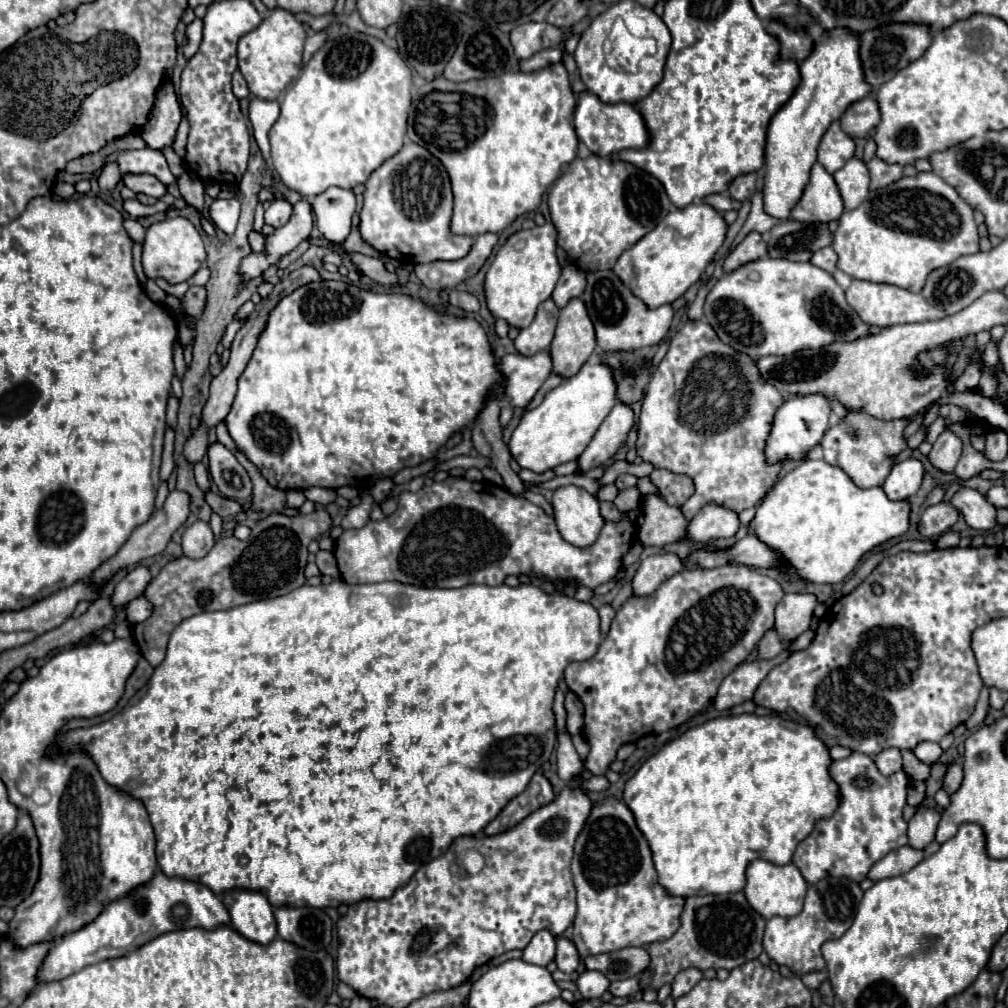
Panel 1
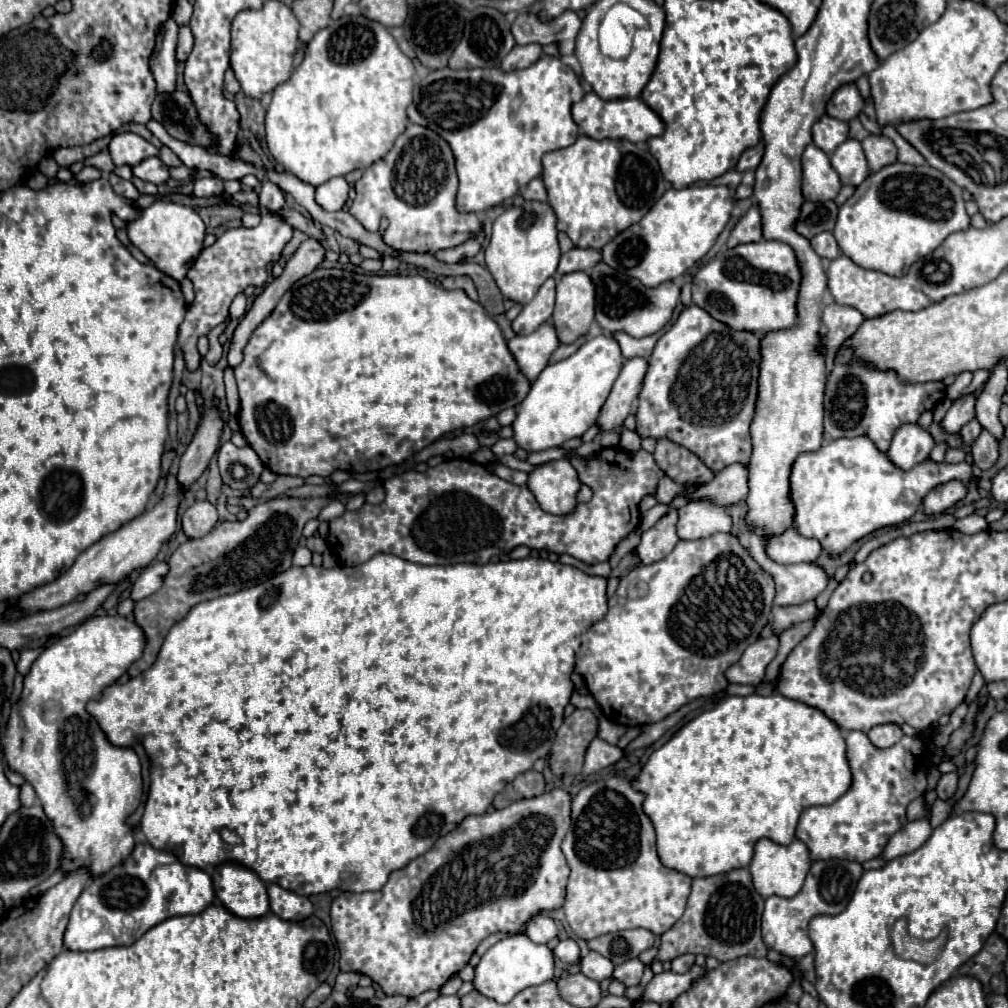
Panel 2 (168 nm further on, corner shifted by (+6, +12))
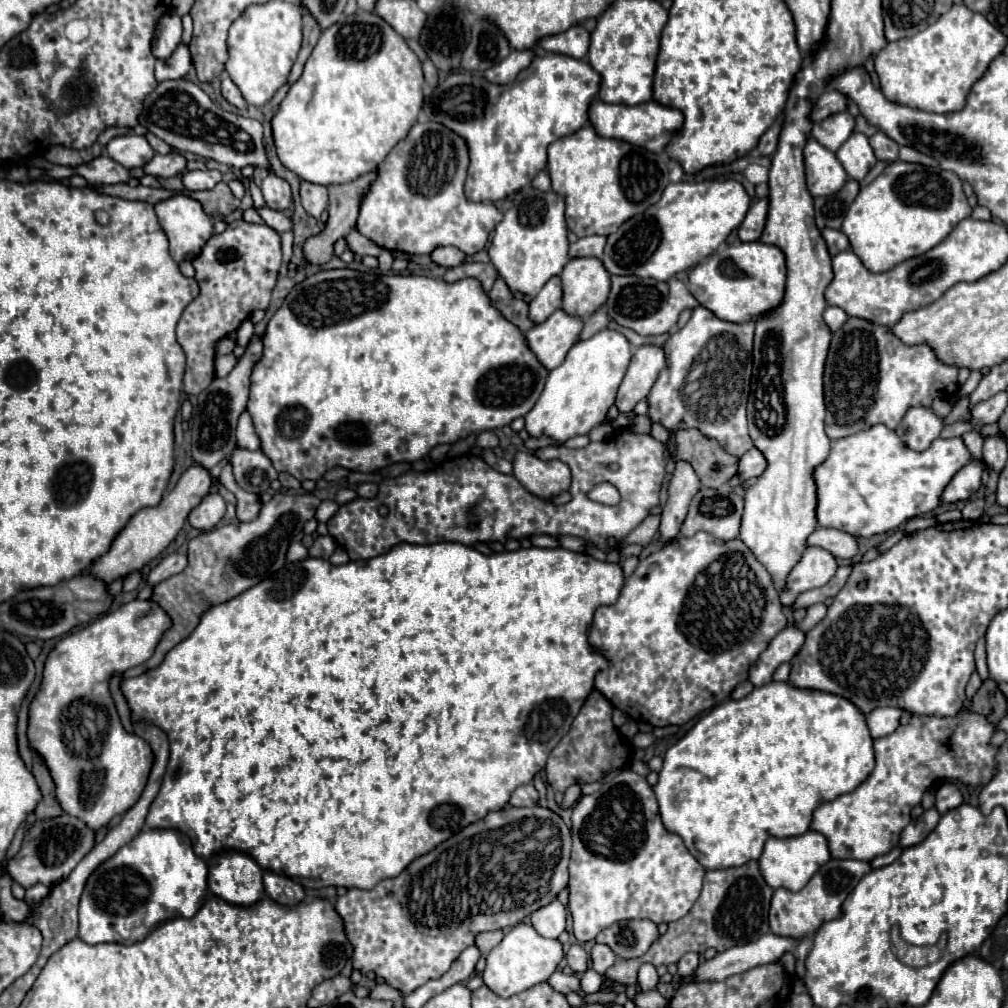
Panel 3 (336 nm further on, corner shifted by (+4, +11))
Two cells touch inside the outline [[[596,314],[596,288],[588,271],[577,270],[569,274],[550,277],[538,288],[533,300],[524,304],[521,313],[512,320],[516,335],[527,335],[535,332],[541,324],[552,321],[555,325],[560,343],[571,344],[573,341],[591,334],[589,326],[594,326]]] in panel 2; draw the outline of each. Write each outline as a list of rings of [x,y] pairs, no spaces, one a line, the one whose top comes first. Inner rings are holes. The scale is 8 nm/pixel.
[[[588,271],[558,275],[551,321],[560,343],[571,344],[580,336],[591,334],[589,326],[594,326],[595,314],[596,288]]]
[[[554,276],[545,280],[533,300],[524,304],[521,313],[512,320],[512,330],[516,335],[535,332],[541,324],[551,320],[556,301],[556,279]]]

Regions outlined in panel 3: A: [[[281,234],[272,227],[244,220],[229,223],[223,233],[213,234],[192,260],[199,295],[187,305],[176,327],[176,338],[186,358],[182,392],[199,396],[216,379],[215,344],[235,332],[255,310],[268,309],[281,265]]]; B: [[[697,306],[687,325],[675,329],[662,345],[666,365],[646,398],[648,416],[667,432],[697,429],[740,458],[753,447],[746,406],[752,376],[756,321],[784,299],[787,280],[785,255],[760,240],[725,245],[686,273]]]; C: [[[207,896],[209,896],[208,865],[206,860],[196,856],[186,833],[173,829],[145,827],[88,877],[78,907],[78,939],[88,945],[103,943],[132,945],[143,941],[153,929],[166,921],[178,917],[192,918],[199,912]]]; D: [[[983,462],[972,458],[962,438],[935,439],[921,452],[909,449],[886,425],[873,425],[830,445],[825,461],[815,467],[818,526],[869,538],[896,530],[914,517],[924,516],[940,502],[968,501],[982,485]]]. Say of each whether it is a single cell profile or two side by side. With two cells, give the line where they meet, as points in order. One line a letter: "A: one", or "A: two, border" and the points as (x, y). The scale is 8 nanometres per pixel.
A: one
B: two, border (698, 305), (700, 304), (708, 308), (723, 320), (737, 323), (749, 319), (755, 321)
C: one
D: two, border (972, 458), (945, 485), (939, 497), (940, 501)

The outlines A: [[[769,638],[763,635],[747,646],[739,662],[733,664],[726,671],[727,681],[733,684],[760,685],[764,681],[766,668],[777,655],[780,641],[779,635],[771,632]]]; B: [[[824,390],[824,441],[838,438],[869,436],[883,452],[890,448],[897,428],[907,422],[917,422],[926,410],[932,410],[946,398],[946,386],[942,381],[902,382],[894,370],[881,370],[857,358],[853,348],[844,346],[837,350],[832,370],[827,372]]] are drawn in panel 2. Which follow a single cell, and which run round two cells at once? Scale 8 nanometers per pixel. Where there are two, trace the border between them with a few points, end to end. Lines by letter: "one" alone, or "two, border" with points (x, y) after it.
A: one
B: one

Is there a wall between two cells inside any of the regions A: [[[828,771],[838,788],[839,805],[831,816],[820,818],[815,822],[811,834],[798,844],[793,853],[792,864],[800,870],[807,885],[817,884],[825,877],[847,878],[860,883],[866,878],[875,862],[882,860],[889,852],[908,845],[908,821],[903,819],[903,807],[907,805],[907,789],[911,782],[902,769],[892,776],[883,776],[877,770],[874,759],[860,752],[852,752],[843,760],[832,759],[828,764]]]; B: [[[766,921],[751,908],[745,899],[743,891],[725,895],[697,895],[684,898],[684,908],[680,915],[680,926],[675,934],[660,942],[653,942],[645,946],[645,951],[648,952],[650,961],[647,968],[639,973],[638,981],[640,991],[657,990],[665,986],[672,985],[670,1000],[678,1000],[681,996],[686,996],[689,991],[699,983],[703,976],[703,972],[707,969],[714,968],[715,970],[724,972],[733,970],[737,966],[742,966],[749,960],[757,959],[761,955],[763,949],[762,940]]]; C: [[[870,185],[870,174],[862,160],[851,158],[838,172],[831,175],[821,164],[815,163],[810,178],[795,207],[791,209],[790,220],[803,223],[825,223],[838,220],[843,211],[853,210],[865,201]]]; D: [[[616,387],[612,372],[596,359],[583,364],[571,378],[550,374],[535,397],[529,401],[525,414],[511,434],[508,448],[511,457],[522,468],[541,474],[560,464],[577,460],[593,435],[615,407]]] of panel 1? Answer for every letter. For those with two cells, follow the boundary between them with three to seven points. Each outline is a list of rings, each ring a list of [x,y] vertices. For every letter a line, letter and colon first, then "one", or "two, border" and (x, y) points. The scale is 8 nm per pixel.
A: one
B: two, border (703, 971), (698, 967), (687, 967), (672, 980), (672, 984)
C: two, border (833, 175), (832, 178), (842, 199), (844, 210)
D: two, border (564, 379), (551, 389), (533, 409), (525, 413)

